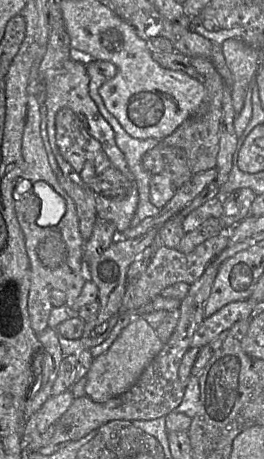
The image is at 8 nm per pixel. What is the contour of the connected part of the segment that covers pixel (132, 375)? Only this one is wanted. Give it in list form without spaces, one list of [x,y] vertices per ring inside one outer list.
[[[143,318],[134,319],[125,327],[110,348],[93,359],[86,375],[85,393],[94,402],[104,403],[128,391],[144,369],[163,349],[156,330]]]

